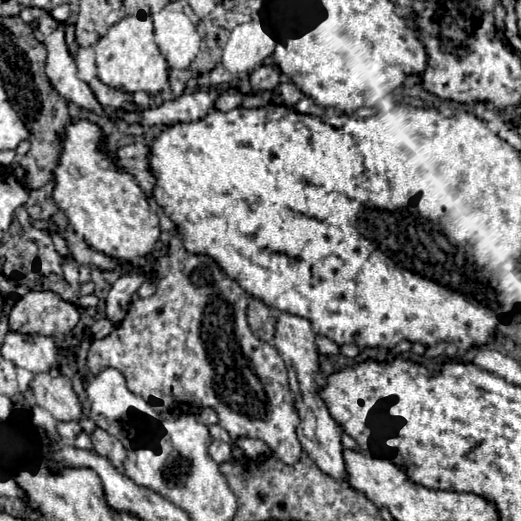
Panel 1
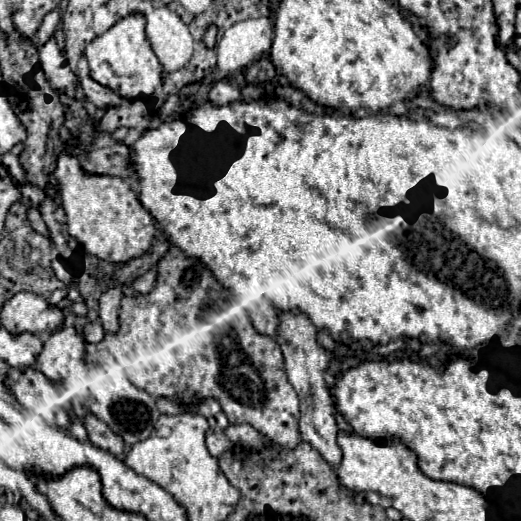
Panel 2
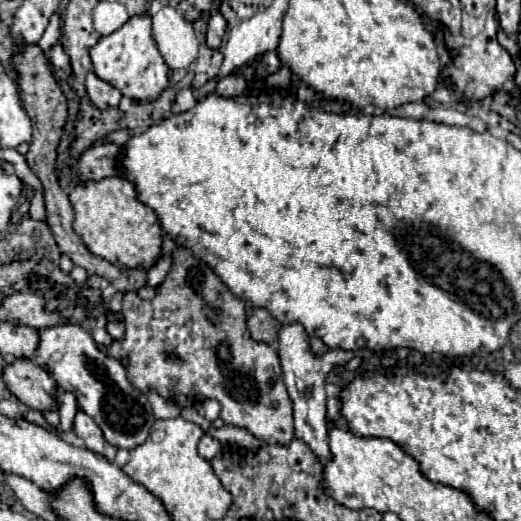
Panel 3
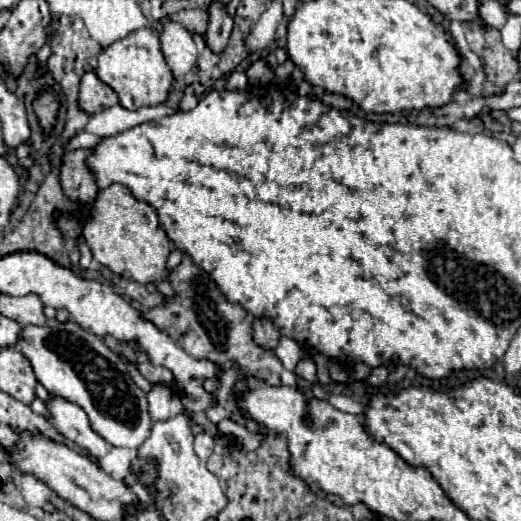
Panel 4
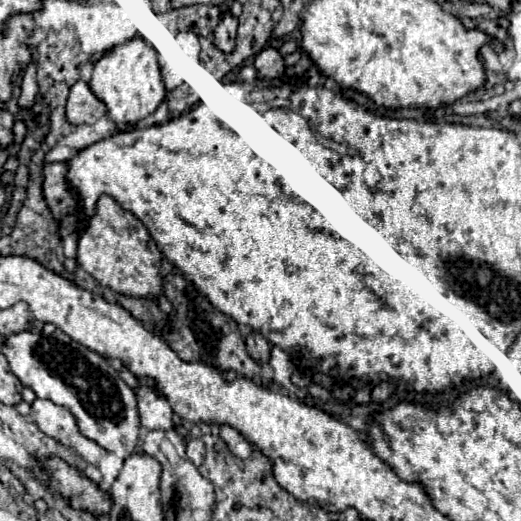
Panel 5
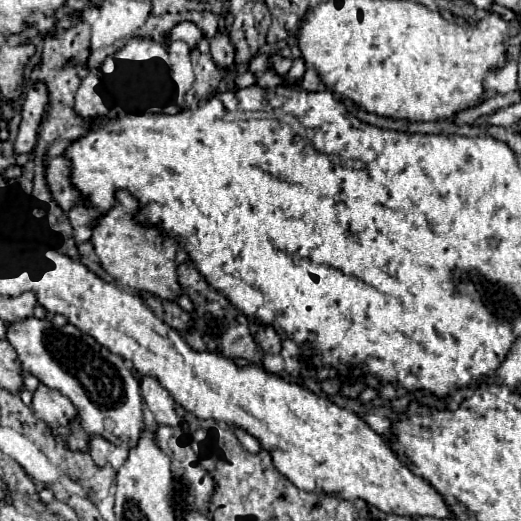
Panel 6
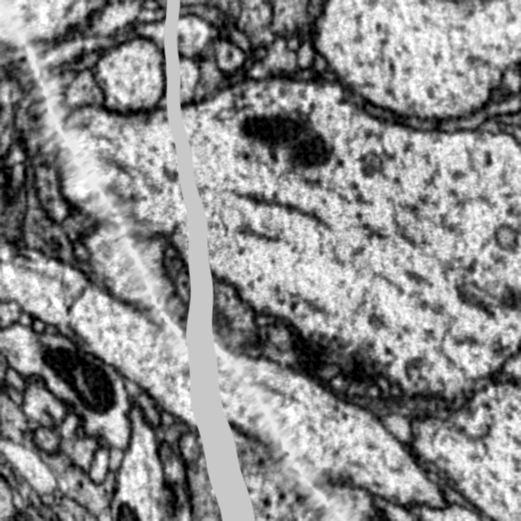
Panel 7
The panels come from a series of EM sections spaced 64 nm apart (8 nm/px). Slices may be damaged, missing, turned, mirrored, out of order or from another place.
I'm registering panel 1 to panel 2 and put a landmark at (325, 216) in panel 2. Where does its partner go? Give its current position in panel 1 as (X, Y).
(333, 218)

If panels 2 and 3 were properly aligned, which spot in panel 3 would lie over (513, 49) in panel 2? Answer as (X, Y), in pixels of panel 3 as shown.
(517, 46)

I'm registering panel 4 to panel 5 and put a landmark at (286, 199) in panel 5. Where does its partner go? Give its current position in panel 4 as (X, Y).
(297, 189)

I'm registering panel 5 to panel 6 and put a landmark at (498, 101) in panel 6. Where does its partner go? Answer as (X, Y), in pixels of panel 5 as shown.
(507, 92)

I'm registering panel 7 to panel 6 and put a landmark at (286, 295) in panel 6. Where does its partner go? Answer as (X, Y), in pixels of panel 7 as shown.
(294, 287)

